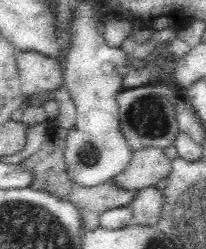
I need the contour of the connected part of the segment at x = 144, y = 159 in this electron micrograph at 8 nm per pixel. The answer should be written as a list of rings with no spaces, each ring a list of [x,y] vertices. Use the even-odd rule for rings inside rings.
[[[146,146],[135,150],[128,166],[113,176],[113,183],[122,190],[138,191],[156,185],[171,169],[171,159],[164,155],[163,149]]]

